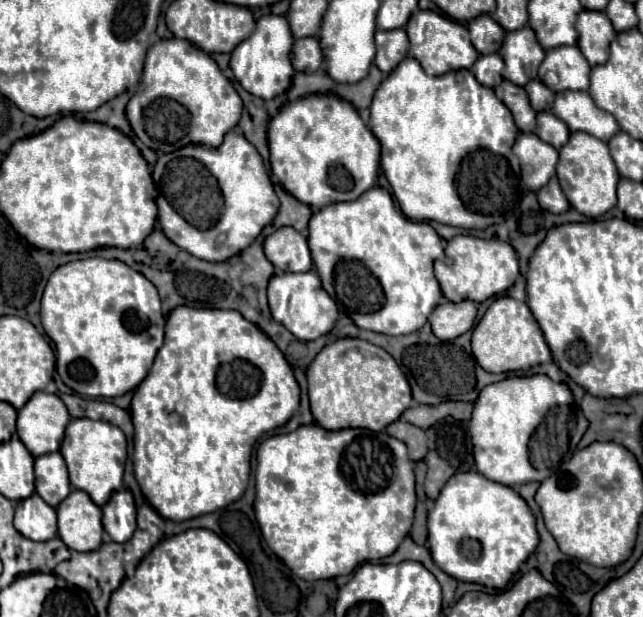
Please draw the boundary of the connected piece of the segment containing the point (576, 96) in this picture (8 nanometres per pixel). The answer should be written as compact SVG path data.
M575 90L559 92L555 96L551 112L557 118L561 118L571 132L581 130L603 142L607 142L619 130L617 120L609 112L597 108L587 92L575 92Z

